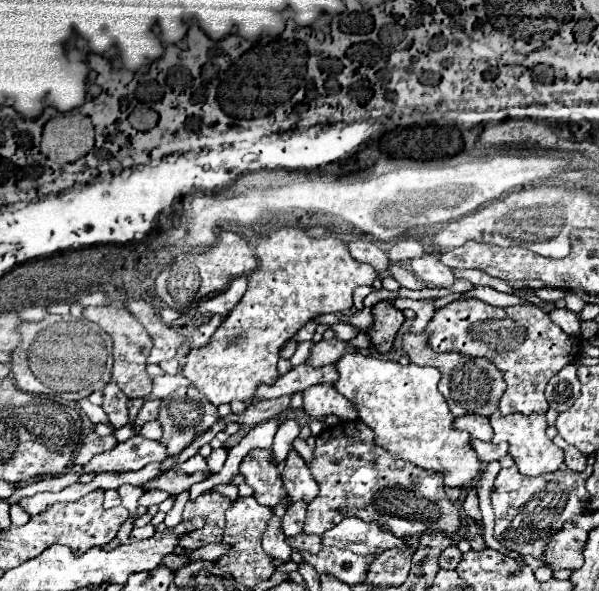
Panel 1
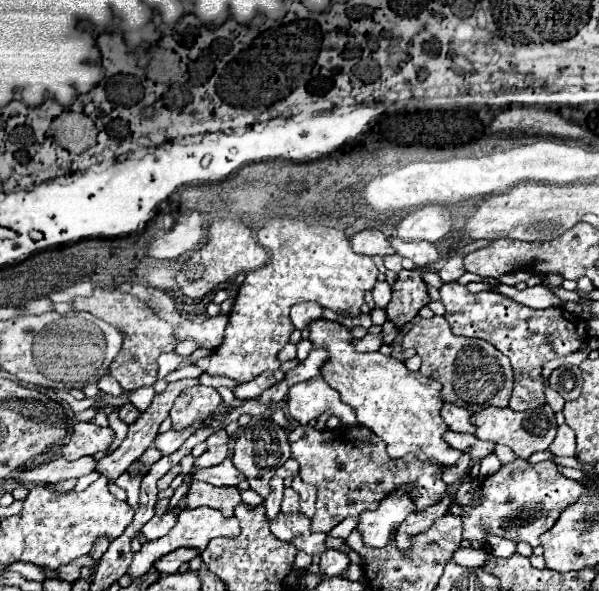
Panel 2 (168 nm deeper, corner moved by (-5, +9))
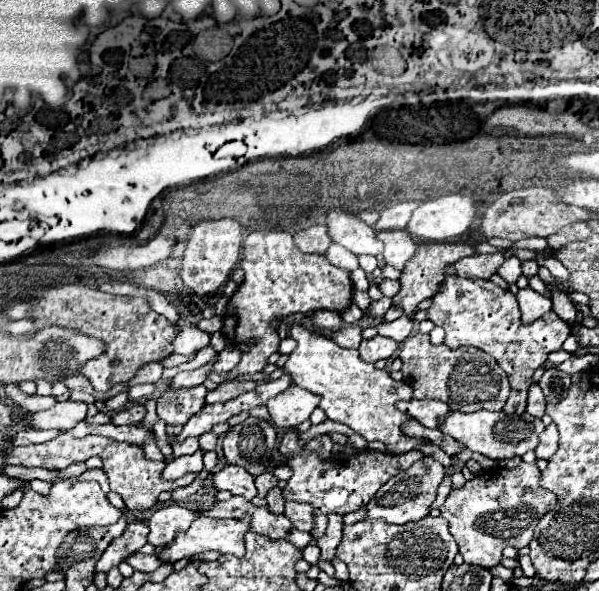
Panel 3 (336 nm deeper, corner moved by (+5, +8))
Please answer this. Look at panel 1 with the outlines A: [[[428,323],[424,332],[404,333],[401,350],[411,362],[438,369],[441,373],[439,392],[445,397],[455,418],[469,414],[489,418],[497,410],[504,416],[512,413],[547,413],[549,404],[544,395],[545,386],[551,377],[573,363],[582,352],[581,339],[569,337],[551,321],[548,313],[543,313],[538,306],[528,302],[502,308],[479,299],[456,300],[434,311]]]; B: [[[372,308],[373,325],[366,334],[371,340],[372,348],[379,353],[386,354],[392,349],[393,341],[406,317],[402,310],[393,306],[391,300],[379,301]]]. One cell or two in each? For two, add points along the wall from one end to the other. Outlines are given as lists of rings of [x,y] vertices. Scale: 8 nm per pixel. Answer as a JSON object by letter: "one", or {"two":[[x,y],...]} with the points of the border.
{"A":{"two":[[424,331],[428,344],[436,351],[482,356],[498,368],[505,384],[498,409]]},"B":"one"}

